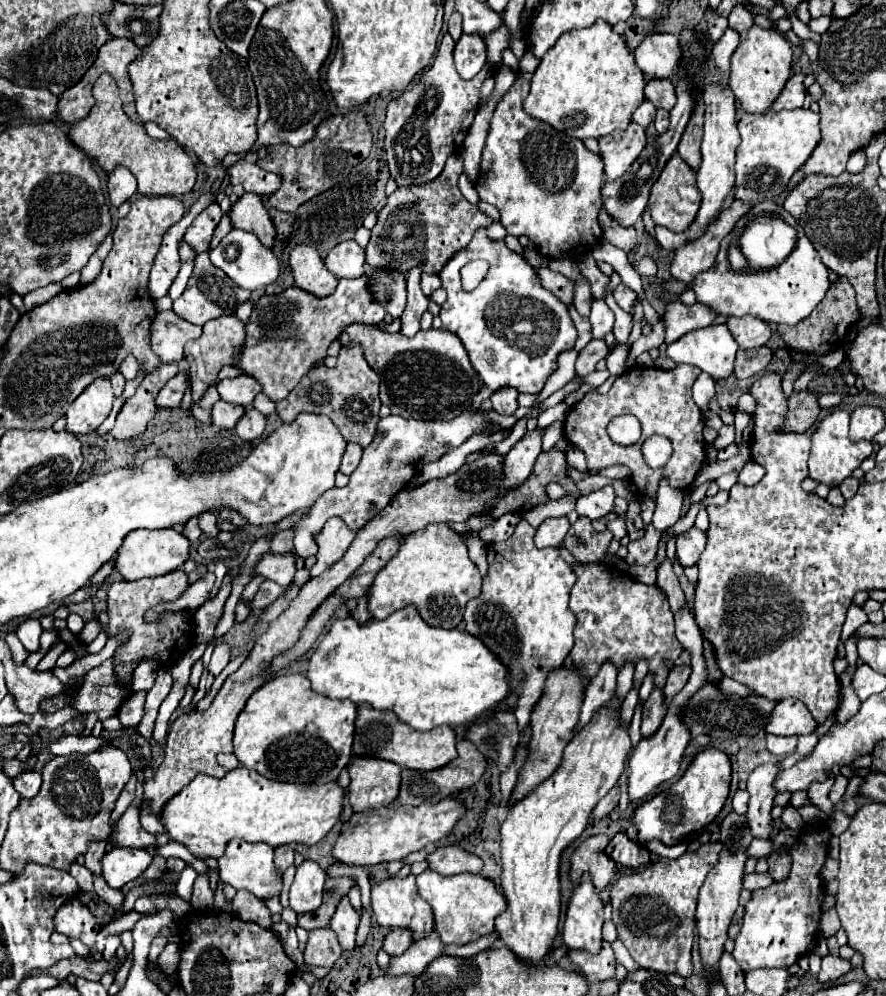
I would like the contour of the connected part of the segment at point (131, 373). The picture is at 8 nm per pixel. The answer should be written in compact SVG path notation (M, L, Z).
M125 358L125 362L121 364L121 374L125 376L125 380L137 378L137 372L139 372L137 360L135 360L135 358Z

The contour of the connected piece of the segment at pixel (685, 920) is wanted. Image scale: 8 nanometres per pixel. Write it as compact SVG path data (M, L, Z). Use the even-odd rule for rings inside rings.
M707 842L695 852L685 852L681 858L661 858L655 864L645 866L645 870L623 874L613 882L613 924L617 926L619 940L625 944L637 964L665 974L675 972L683 978L691 976L697 894L707 872L717 864L719 852L719 842Z

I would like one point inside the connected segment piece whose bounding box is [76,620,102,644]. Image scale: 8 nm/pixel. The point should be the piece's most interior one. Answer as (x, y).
(91, 629)

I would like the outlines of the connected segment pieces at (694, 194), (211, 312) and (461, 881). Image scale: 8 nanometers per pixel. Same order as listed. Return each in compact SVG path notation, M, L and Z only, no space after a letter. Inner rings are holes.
M673 154L673 158L667 162L665 170L661 172L659 180L651 188L651 198L649 198L649 210L651 218L655 220L657 226L669 228L673 232L683 232L693 224L693 218L697 216L701 204L701 194L695 184L695 170L689 168L679 154Z
M199 254L195 258L195 270L187 282L187 290L183 292L183 296L179 300L173 302L173 310L187 322L191 324L199 324L203 326L205 322L225 316L225 314L235 314L237 306L249 300L249 290L239 288L223 270L215 268L209 260L209 254Z
M425 870L417 876L417 890L421 898L429 902L435 914L435 930L445 944L469 944L481 934L491 934L495 930L493 922L497 914L501 914L507 906L503 892L495 886L493 880L471 872L443 876L435 870Z

